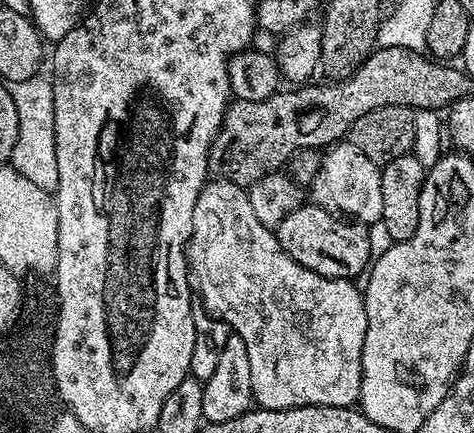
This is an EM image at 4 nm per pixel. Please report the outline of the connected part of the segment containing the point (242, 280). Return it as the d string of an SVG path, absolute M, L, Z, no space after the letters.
M218 178L208 179L203 185L197 206L193 206L193 234L187 243L187 263L198 295L208 312L227 323L232 333L245 342L253 373L251 395L258 407L350 408L358 401L361 390L361 354L367 325L360 285L341 278L325 278L289 258L274 231L253 214L253 202L249 202L247 193L244 185Z

